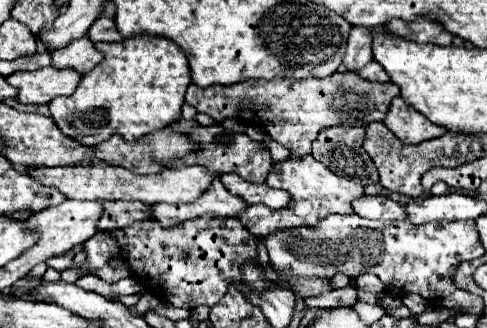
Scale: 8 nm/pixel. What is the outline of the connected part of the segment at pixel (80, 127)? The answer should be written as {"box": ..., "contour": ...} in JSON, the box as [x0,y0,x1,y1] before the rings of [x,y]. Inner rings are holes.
{"box":[49,34,191,146],"contour":[[[137,34],[123,42],[97,42],[95,48],[103,52],[103,62],[83,74],[71,96],[57,96],[49,102],[51,118],[65,136],[85,146],[95,146],[113,134],[135,142],[181,118],[191,72],[185,54],[169,38]]]}

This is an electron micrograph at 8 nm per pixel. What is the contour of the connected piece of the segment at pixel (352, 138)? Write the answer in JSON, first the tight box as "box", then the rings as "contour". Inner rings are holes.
{"box":[313,126,379,186],"contour":[[[331,126],[319,132],[313,142],[313,158],[331,172],[369,186],[379,180],[371,158],[361,150],[365,130],[361,126]]]}

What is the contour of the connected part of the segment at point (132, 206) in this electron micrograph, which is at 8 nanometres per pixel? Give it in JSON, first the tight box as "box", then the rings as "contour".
{"box":[99,202,151,230],"contour":[[[109,202],[109,206],[105,206],[105,214],[101,216],[99,228],[117,230],[145,220],[151,220],[151,208],[143,202]]]}

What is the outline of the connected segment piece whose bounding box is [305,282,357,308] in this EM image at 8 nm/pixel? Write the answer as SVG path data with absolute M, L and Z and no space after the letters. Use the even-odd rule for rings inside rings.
M349 282L349 284L343 286L343 288L325 292L325 294L321 294L321 296L317 296L317 298L307 298L307 300L305 300L305 304L307 304L307 306L313 306L313 308L355 306L355 302L357 302L357 292L355 292L353 282Z

